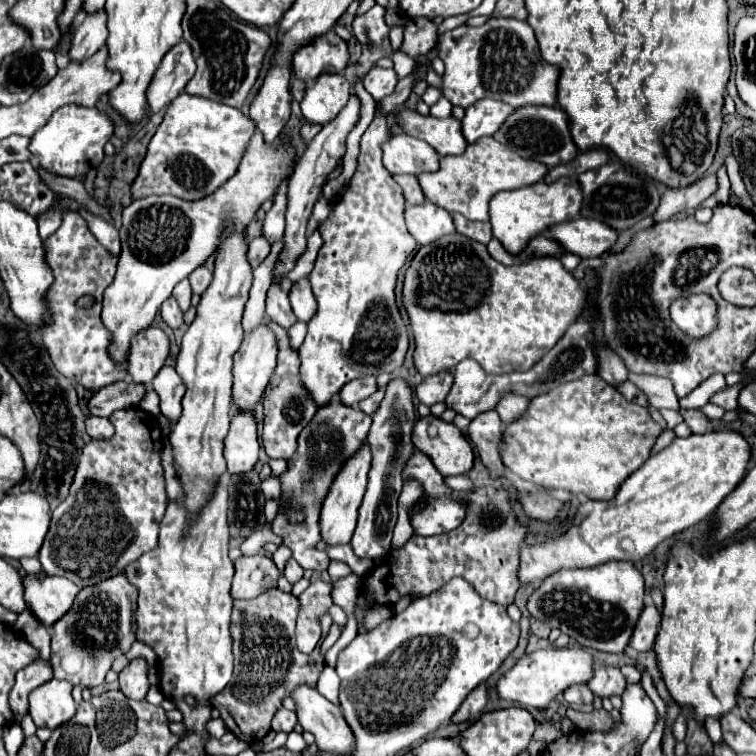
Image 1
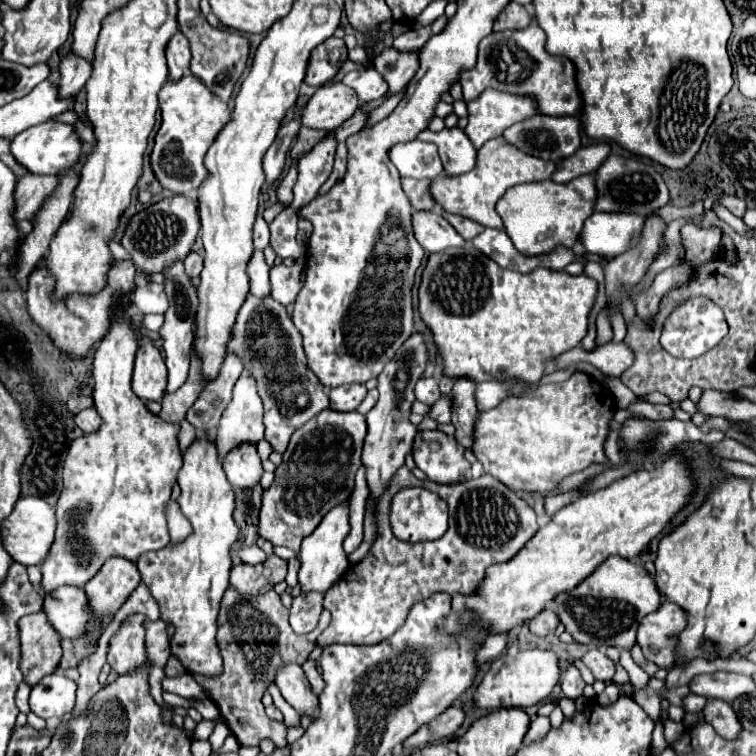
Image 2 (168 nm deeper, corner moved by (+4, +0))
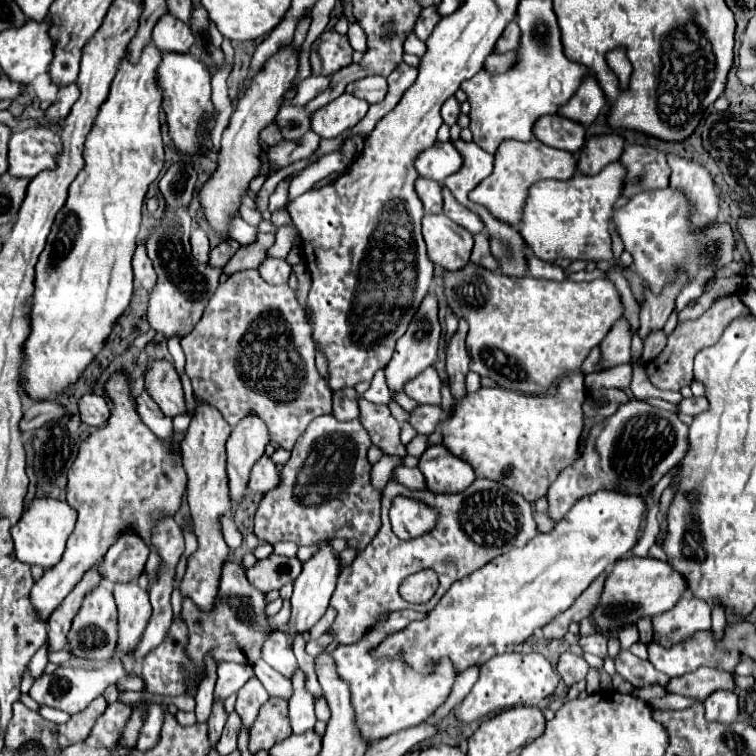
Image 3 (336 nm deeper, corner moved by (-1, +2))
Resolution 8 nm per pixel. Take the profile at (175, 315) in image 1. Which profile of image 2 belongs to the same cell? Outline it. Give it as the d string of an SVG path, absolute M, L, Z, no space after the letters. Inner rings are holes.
M158 283L138 285L134 291L134 305L140 313L164 313L168 311L168 297L164 295L164 287Z

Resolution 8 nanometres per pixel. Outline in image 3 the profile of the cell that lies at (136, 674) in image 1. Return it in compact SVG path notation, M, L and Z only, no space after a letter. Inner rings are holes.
M137 581L129 583L115 583L113 589L115 603L119 609L119 647L117 655L127 653L129 649L135 649L145 625L151 617L151 605L149 605L149 593L147 589L141 589Z

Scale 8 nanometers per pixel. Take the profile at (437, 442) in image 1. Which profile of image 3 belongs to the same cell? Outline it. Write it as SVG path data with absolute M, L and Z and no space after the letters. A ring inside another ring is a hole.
M443 445L427 447L419 457L417 467L421 469L431 493L459 493L475 481L473 467L447 453Z

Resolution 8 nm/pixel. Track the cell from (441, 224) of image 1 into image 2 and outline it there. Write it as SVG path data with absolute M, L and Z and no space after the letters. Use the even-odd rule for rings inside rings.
M436 209L430 211L414 211L412 227L416 241L428 253L438 253L448 247L462 247L466 241L454 231L454 227L444 219L444 215Z

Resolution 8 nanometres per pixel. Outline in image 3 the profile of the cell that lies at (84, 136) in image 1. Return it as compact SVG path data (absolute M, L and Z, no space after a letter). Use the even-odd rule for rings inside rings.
M29 127L13 133L9 139L9 169L11 177L33 179L43 169L55 167L55 157L61 151L61 139L47 127Z

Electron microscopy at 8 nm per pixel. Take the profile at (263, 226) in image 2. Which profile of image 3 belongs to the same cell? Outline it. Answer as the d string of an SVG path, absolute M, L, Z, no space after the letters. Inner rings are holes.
M245 195L243 199L241 199L241 209L239 209L239 213L241 213L241 217L249 223L249 225L259 225L261 223L261 213L255 209L255 201L251 199L251 195Z

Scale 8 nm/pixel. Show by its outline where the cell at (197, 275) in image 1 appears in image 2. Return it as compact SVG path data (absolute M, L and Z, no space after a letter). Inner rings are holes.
M192 251L192 253L184 259L184 267L186 267L186 271L188 271L188 277L190 277L190 279L198 277L198 275L200 275L200 271L202 271L202 257L200 257L196 251Z

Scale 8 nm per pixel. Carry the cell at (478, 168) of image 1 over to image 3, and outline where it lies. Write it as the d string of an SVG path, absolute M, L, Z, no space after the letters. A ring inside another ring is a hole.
M537 139L529 143L521 141L505 141L495 153L495 169L483 179L471 193L469 199L487 207L497 219L511 223L513 227L521 227L523 207L529 195L529 187L541 179L569 179L577 171L577 157L569 151L559 151L543 145Z

